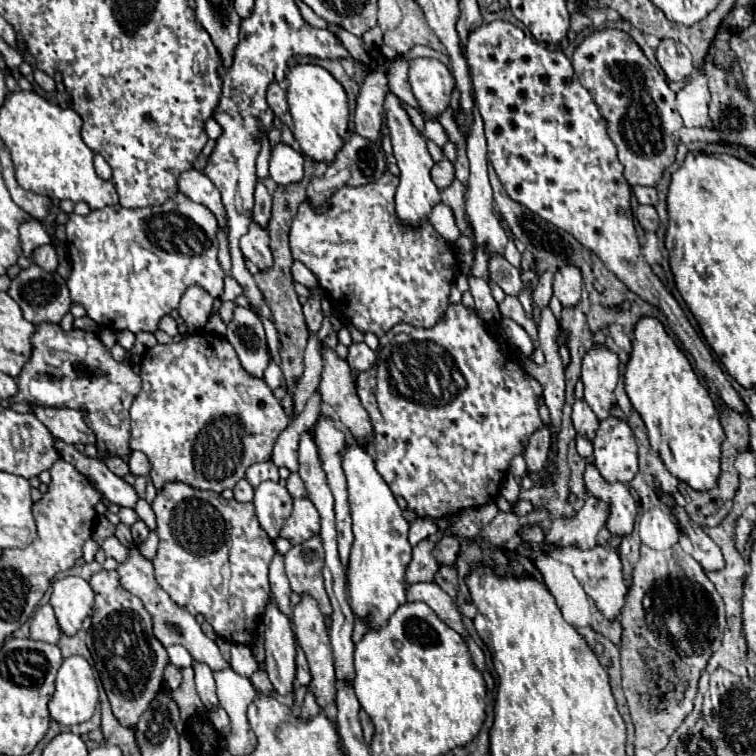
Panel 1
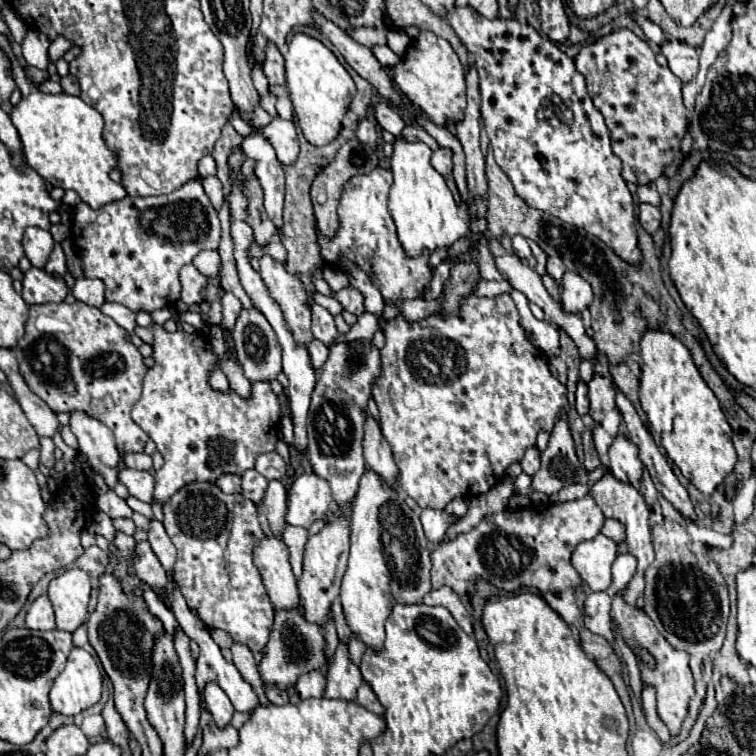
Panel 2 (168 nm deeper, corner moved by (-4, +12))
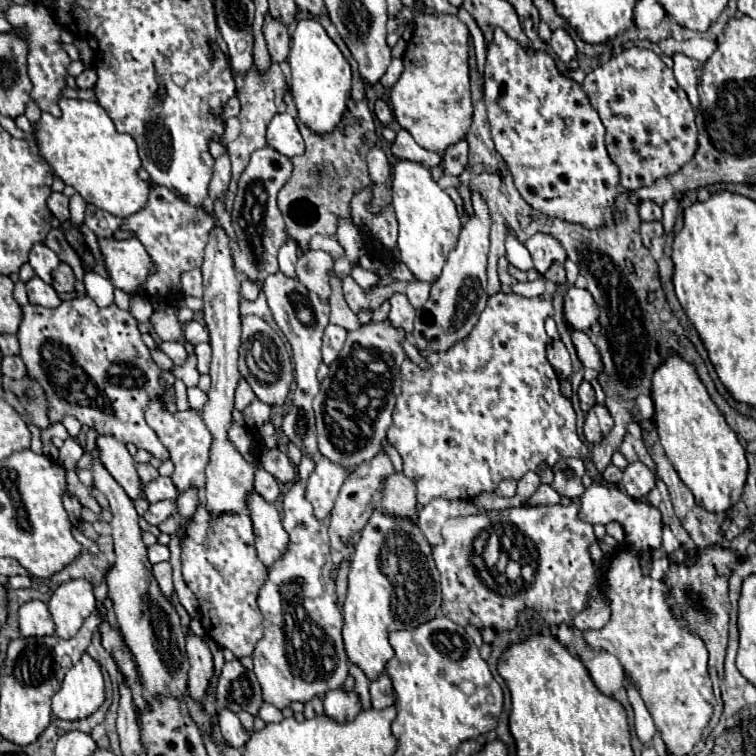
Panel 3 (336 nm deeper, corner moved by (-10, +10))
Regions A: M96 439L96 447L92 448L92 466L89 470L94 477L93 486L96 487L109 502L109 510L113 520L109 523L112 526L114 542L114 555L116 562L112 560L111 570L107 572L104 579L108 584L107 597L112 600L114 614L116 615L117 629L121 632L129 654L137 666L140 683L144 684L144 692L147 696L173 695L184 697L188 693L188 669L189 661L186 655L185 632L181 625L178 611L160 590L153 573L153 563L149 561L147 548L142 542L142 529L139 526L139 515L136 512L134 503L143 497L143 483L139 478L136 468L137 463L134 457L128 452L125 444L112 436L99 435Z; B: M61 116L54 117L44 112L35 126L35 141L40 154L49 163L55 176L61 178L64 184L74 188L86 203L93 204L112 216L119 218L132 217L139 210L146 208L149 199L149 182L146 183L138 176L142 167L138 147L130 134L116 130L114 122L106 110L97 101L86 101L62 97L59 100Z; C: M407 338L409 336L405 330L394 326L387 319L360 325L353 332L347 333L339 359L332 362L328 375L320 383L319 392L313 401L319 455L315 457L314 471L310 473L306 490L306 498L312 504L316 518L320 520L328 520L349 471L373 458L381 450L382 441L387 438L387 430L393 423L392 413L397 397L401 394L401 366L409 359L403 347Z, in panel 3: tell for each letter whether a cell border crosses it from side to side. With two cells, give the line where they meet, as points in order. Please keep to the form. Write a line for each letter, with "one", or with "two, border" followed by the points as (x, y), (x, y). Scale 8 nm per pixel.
A: two, border (98, 446), (99, 459), (105, 469), (133, 503)
B: one
C: two, border (319, 455), (322, 454), (332, 461), (344, 465), (349, 470)

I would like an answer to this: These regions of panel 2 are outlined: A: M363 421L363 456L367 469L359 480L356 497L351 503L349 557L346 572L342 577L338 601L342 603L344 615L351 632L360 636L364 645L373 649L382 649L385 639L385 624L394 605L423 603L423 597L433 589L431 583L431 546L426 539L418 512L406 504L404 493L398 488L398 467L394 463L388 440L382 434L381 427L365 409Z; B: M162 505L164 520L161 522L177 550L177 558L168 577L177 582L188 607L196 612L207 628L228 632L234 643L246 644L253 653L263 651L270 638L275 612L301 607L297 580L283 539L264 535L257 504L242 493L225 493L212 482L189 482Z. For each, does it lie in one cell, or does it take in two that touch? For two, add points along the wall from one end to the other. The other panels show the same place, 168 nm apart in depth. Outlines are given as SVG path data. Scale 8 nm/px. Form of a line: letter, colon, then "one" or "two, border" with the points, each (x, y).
A: two, border (367, 469), (373, 469), (390, 485), (397, 488)
B: two, border (265, 536), (254, 547), (253, 562), (261, 576), (266, 595), (275, 611)

